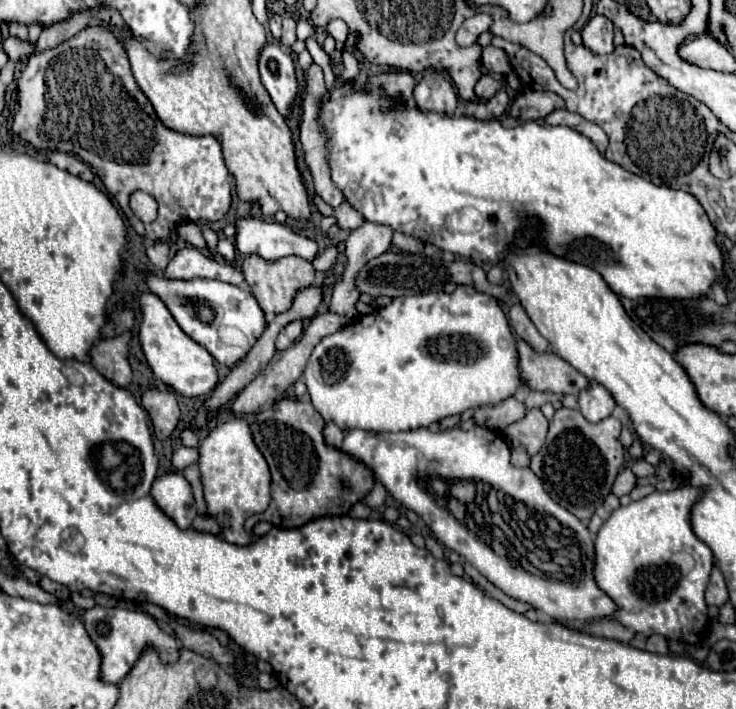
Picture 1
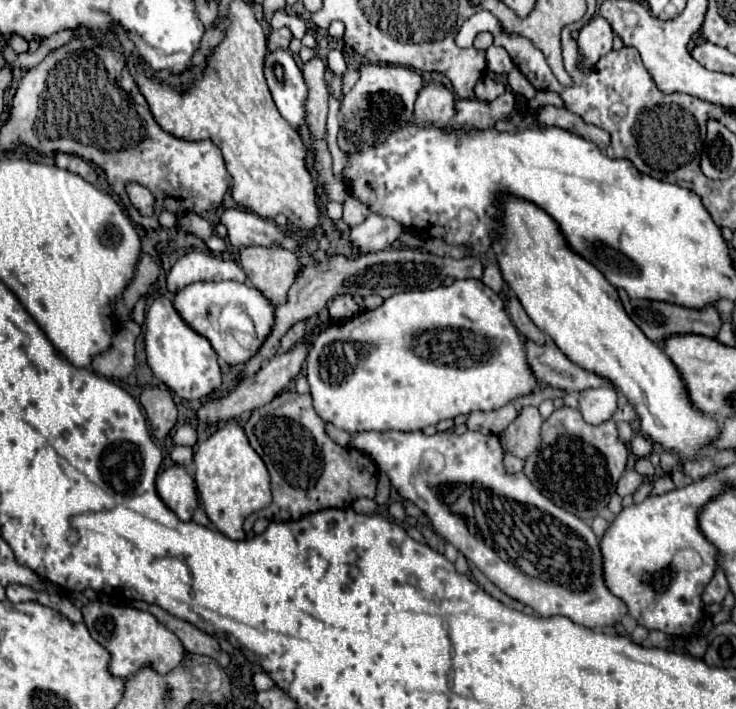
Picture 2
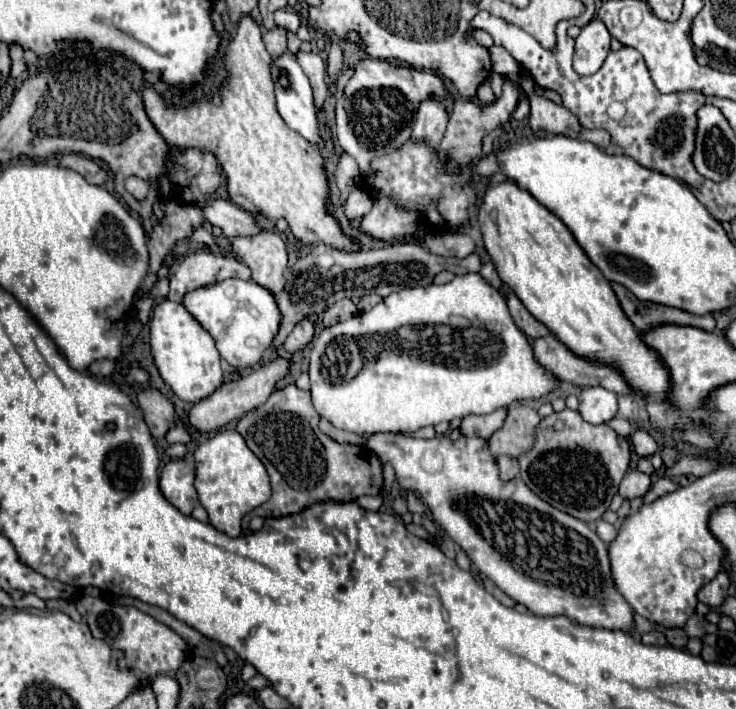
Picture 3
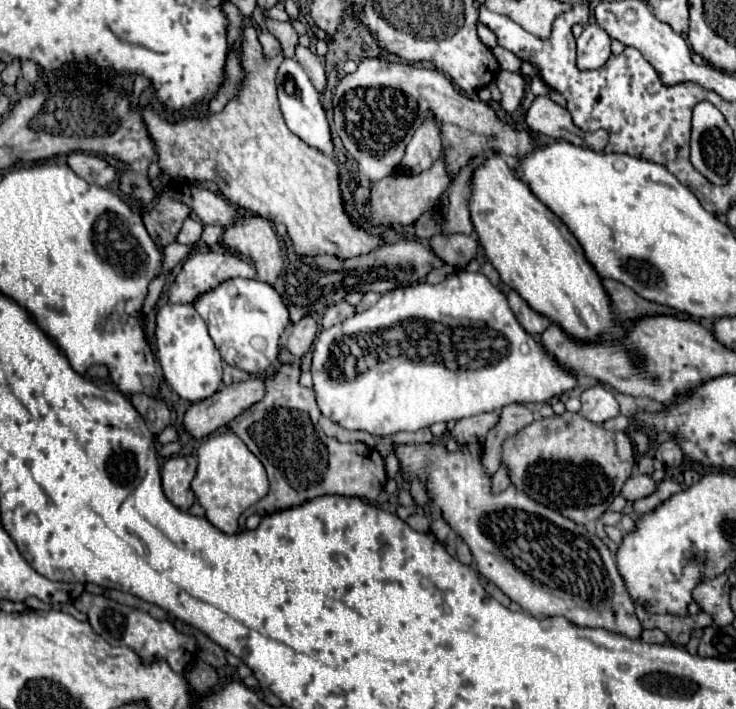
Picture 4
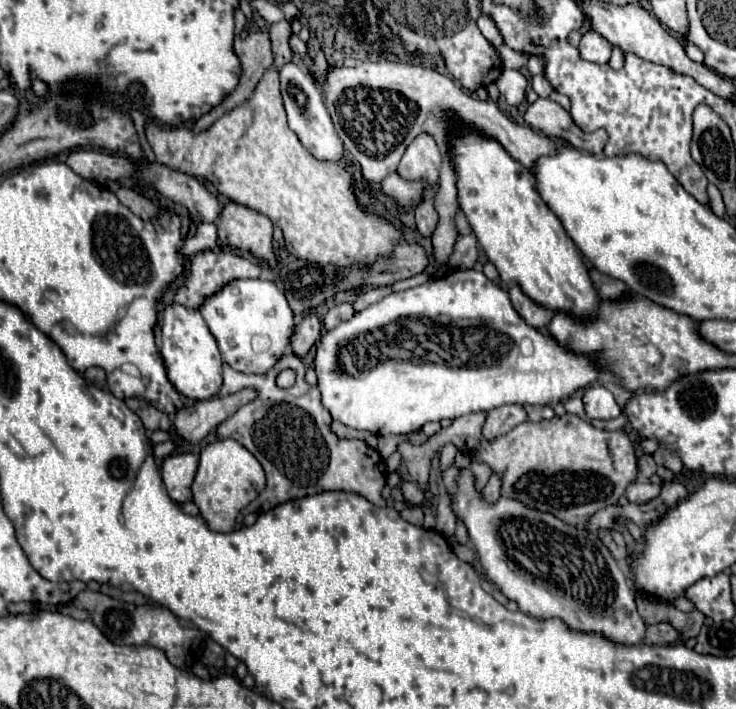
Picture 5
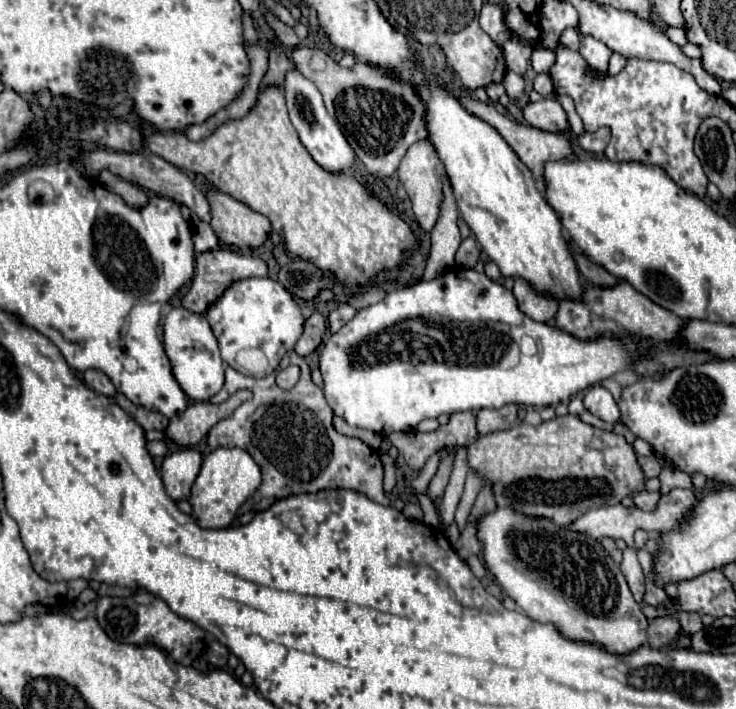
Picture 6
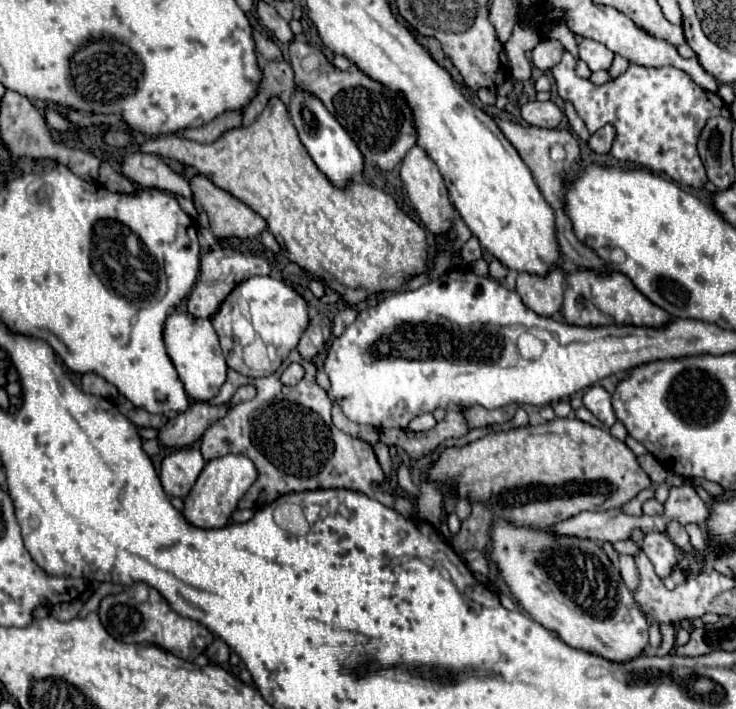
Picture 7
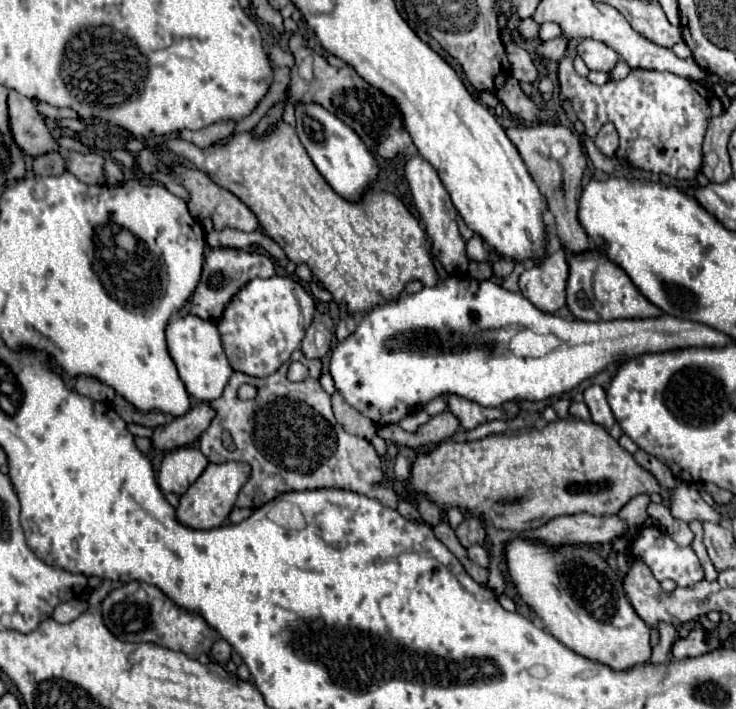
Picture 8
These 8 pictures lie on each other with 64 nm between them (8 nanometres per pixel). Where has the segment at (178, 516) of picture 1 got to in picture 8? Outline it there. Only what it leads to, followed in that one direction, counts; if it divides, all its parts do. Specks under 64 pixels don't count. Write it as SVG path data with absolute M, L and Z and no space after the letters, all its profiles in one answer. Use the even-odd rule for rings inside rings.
M178 448L162 460L158 484L164 492L184 494L190 484L206 470L208 458L198 448Z

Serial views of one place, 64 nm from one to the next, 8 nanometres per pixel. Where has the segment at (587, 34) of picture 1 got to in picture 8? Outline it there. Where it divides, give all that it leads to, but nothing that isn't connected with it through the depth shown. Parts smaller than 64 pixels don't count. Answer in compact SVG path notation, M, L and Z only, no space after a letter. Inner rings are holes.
M592 38L580 40L576 46L576 54L584 60L584 64L590 70L602 70L602 72L610 72L620 60L620 54L616 50Z

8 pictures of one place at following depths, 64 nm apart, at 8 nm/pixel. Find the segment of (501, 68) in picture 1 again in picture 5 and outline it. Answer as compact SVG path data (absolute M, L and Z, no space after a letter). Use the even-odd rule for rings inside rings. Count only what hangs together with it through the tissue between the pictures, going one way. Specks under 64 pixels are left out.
M506 44L498 46L496 50L500 52L500 58L502 58L504 68L520 70L520 68L524 68L524 66L526 66L526 62L528 62L528 54L518 52L518 50L512 50L512 48L510 48L510 46L506 46Z

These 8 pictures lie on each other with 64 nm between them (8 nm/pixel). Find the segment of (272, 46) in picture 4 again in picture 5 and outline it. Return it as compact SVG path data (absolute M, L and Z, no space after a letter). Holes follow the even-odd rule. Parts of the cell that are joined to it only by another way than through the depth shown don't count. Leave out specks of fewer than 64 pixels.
M240 9L236 10L236 54L240 56L240 64L242 64L242 76L240 82L236 86L236 90L232 94L226 96L226 100L212 108L206 116L202 116L196 124L194 124L194 132L204 132L208 130L218 118L222 118L226 112L242 106L246 100L252 98L254 88L258 84L258 80L264 76L264 70L268 66L272 66L272 50L270 50L270 38L268 34L260 36L250 36L248 40L242 40L240 34L246 23L246 17Z

